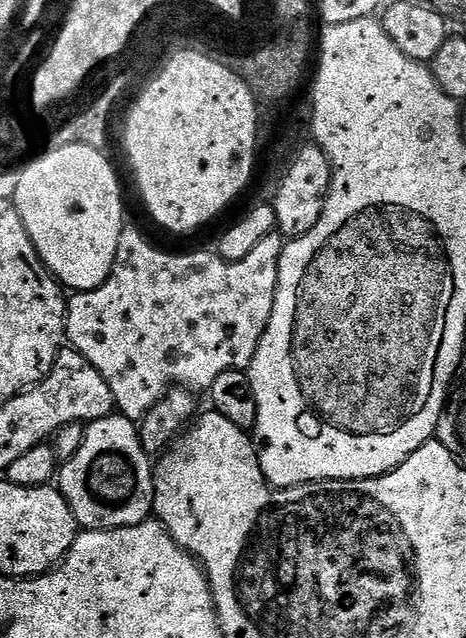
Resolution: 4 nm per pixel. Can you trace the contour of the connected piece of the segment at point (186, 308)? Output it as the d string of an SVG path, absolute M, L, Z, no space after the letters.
M123 227L110 277L91 292L76 292L66 305L66 340L108 382L115 409L141 422L175 386L209 390L225 372L249 369L270 321L278 285L278 263L284 240L271 234L257 244L248 258L225 260L217 251L161 252L153 248L136 229Z

